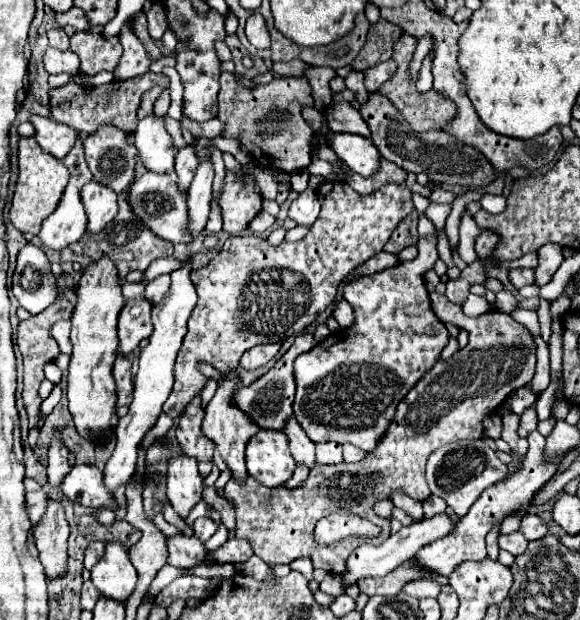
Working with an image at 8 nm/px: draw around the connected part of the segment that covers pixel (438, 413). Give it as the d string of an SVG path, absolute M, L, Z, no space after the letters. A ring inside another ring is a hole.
M431 292L431 304L433 304L433 312L435 316L443 323L455 324L459 328L469 330L469 344L465 348L461 348L459 352L455 352L449 360L437 360L437 364L425 372L425 376L409 390L409 394L401 400L401 404L397 406L397 414L393 424L389 426L385 438L381 440L381 444L377 444L375 452L371 452L363 462L359 464L335 464L335 466L315 466L309 472L309 478L305 482L305 486L289 490L285 486L281 488L265 488L261 484L257 484L253 478L247 478L245 484L237 484L235 480L231 480L225 486L225 498L229 502L235 504L235 512L237 512L237 528L235 528L235 538L245 538L249 540L253 552L267 562L269 566L277 566L277 564L291 564L297 558L311 558L313 552L319 550L319 544L313 538L313 530L317 520L321 520L325 516L325 512L337 510L337 508L347 508L353 510L357 514L361 514L363 518L371 520L371 522L379 528L381 533L376 538L367 538L362 536L350 536L347 538L365 538L367 542L376 545L385 541L390 535L390 522L379 518L373 512L373 504L377 500L389 498L389 494L397 488L405 490L409 496L413 496L415 500L427 500L431 496L429 486L425 482L425 462L427 456L449 442L459 442L459 440L479 440L483 436L483 418L489 416L493 410L497 410L511 392L515 392L517 388L523 388L531 382L533 374L535 374L535 364L537 364L537 344L531 336L531 332L515 322L509 314L493 310L487 314L481 314L477 318L469 318L463 314L462 306L451 304L447 300L447 296L441 296L437 292Z

